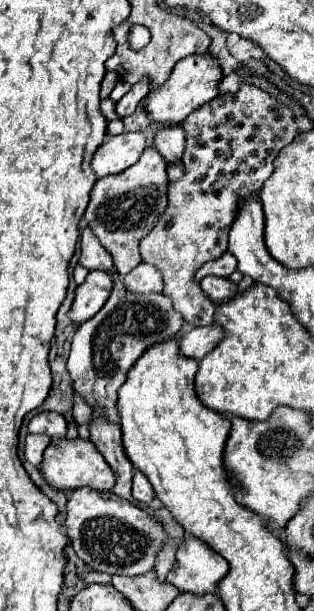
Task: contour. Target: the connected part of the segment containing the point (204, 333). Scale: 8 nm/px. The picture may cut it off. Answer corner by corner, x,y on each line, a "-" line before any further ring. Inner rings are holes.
211,324
211,326
203,326
203,328
193,328
189,330
179,346
181,346
181,352
183,356
189,356
189,358
195,358
195,360
201,360
205,358
219,342
223,340
223,328
219,324

